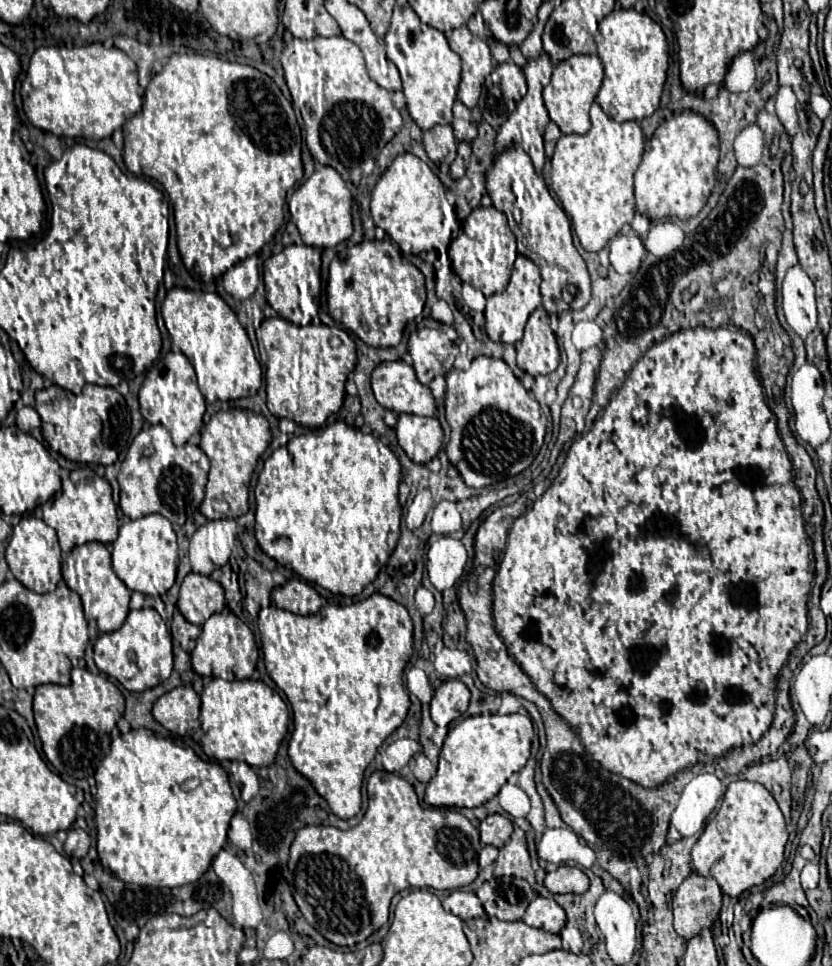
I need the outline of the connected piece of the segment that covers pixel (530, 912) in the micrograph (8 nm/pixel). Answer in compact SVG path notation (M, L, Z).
M538 896L536 900L530 902L526 914L522 916L522 922L526 922L528 926L534 926L534 928L552 932L552 934L560 934L560 930L566 926L566 914L556 904L554 898Z

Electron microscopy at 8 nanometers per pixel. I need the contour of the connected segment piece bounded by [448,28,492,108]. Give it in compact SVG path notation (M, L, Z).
M456 28L448 34L450 48L462 60L462 82L458 88L458 98L466 108L478 104L478 96L484 84L484 78L492 72L492 54L486 42L470 34L468 28Z

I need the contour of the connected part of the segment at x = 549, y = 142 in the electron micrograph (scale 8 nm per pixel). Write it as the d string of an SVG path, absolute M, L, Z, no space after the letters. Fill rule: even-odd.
M550 122L548 126L546 126L546 132L544 132L544 148L546 148L546 156L550 158L552 156L552 152L554 152L554 146L556 146L556 142L558 142L558 138L562 136L562 132L560 132L560 128L554 124L554 122Z

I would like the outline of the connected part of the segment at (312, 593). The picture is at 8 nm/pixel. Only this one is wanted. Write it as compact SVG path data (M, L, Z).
M296 578L288 580L284 586L276 588L272 592L272 600L278 608L294 612L294 614L302 614L302 616L310 616L322 610L322 598L320 594L306 582L300 582Z

